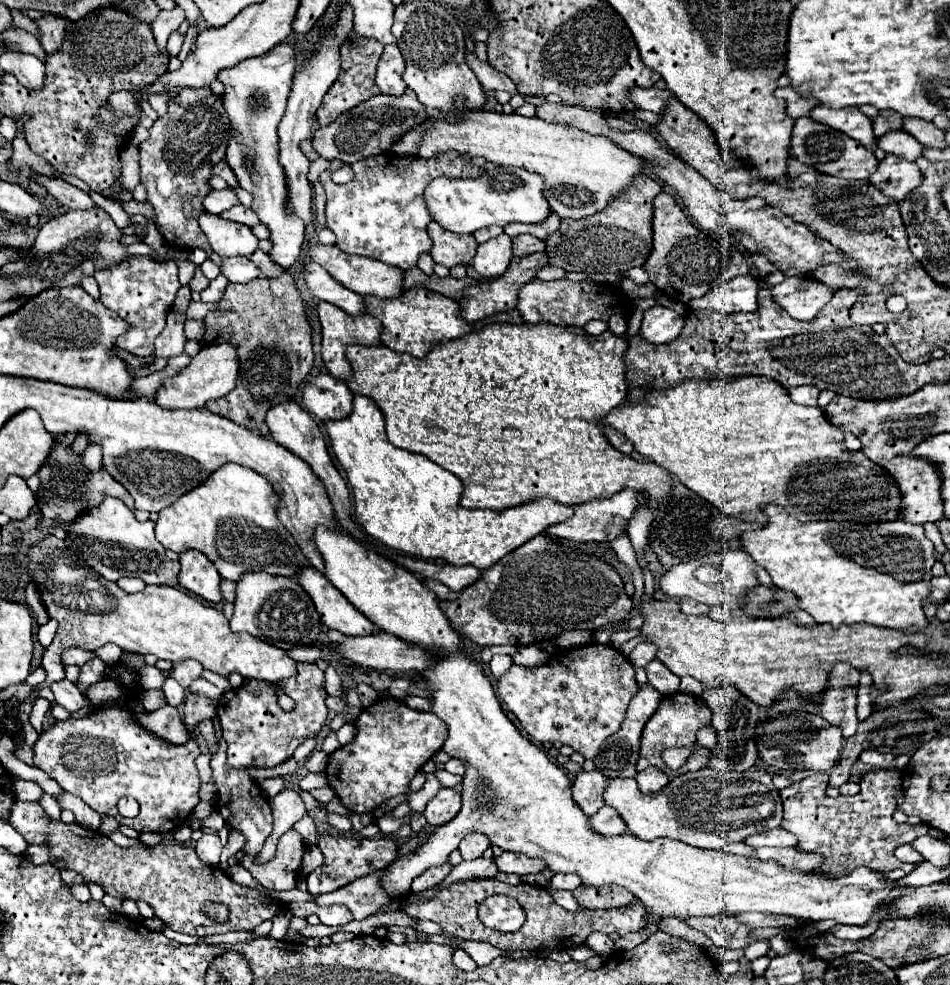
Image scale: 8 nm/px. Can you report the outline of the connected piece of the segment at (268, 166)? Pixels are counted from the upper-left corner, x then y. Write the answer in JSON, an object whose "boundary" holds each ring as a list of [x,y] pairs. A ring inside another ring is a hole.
{"boundary":[[[279,44],[279,48],[273,48],[271,52],[267,52],[267,56],[243,60],[239,68],[219,72],[219,80],[225,84],[223,104],[233,126],[225,160],[231,164],[235,176],[239,176],[239,186],[253,196],[253,210],[257,212],[259,220],[269,226],[269,238],[273,242],[269,256],[283,268],[289,268],[297,260],[301,244],[305,240],[305,224],[297,216],[287,216],[283,212],[283,200],[287,200],[287,186],[283,168],[277,160],[277,124],[285,112],[293,72],[295,50],[291,44]]]}

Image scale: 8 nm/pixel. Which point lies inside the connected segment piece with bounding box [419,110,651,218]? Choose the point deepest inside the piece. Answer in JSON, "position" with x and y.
{"position":[583,173]}

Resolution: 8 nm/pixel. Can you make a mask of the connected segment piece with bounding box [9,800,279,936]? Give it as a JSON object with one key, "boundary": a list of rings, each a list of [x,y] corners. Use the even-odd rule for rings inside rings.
{"boundary":[[[15,802],[9,824],[25,836],[29,844],[51,844],[51,864],[57,858],[65,860],[65,868],[81,872],[85,882],[103,886],[109,894],[131,894],[133,900],[145,900],[159,920],[181,934],[208,936],[231,930],[253,930],[263,920],[279,912],[279,904],[257,890],[239,886],[217,866],[207,866],[199,860],[193,848],[183,844],[157,844],[155,848],[133,846],[121,848],[97,830],[87,830],[79,824],[51,822],[39,804]],[[209,904],[225,904],[229,910],[227,922],[209,920],[203,908]]]}

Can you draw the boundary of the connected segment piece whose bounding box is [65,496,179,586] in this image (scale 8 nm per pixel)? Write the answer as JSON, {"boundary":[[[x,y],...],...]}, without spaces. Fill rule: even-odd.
{"boundary":[[[103,496],[101,504],[79,514],[73,522],[65,524],[67,548],[85,560],[93,570],[97,570],[107,580],[119,580],[123,576],[143,578],[147,584],[167,584],[177,586],[179,562],[165,556],[165,548],[157,542],[153,532],[153,522],[137,522],[133,512],[113,496]]]}

